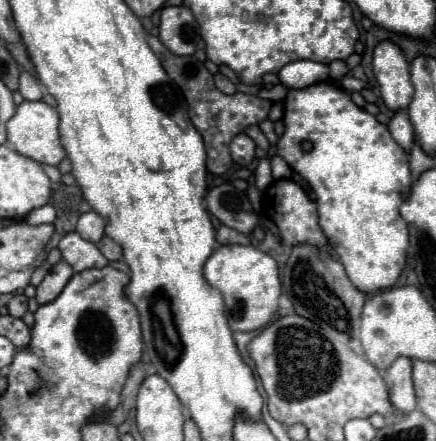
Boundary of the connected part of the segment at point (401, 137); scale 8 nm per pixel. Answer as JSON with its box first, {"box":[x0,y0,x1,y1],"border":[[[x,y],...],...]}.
{"box":[388,108,414,152],"border":[[[402,108],[400,112],[394,114],[394,118],[388,124],[388,130],[392,134],[392,138],[408,152],[412,148],[414,142],[414,132],[412,132],[412,124],[408,120],[408,112]]]}

